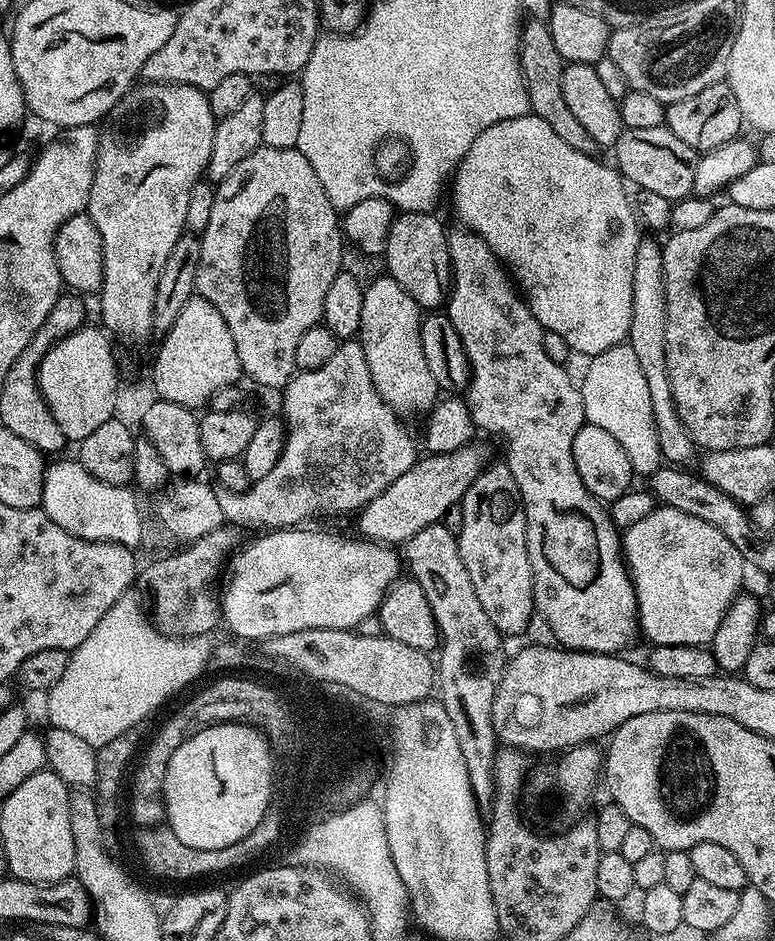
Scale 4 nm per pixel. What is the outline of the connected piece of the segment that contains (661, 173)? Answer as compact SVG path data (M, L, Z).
M667 126L654 130L625 128L614 145L615 152L615 167L629 185L636 184L635 187L639 190L651 190L661 198L673 202L693 195L698 154L693 148L686 146L686 142L681 142Z

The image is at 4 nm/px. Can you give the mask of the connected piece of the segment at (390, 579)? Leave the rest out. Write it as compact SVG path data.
M312 526L265 531L231 557L232 565L230 560L226 568L228 581L225 584L223 581L218 607L223 627L228 627L237 636L237 641L263 642L269 636L294 634L311 628L355 629L371 612L373 615L377 611L381 598L401 575L402 560L395 547L375 541L346 540L332 532L315 532L308 527Z

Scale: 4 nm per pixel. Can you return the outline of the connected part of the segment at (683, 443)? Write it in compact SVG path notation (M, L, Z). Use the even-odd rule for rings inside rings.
M641 238L634 254L634 280L632 282L632 301L630 302L630 326L626 343L634 350L638 358L638 366L642 366L642 375L646 377L646 386L650 390L650 406L654 410L654 426L658 434L658 446L661 457L672 466L688 466L692 455L698 452L697 446L690 438L682 418L678 418L678 410L674 406L674 396L670 390L670 380L666 370L666 298L664 297L664 250L659 239Z

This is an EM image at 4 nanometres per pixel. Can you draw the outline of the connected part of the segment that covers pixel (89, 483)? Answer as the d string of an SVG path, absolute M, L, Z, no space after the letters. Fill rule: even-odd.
M75 459L60 460L45 467L40 503L54 523L78 538L90 542L112 542L136 550L144 540L144 512L135 494L131 487L98 482Z

